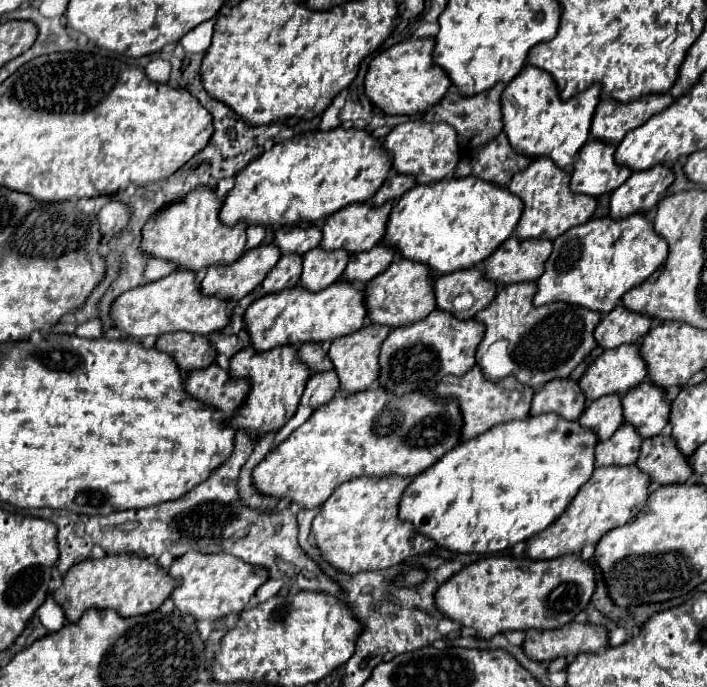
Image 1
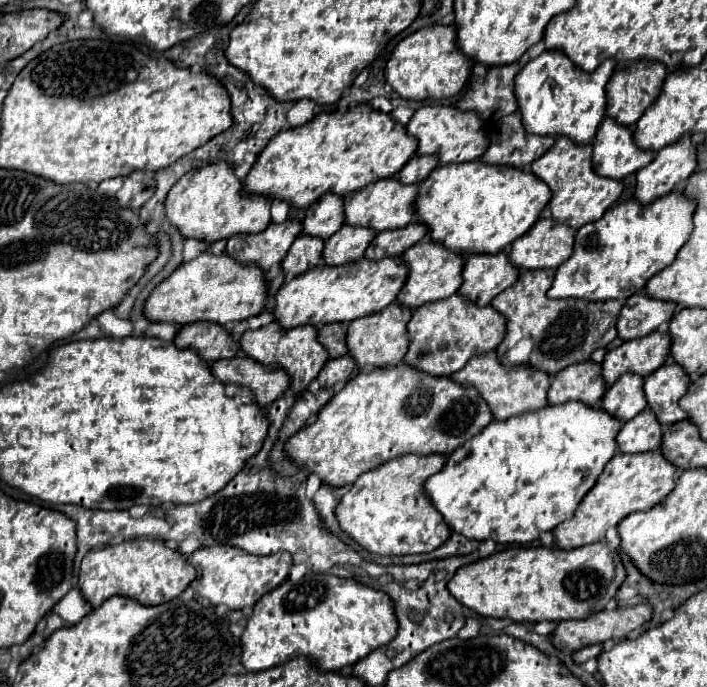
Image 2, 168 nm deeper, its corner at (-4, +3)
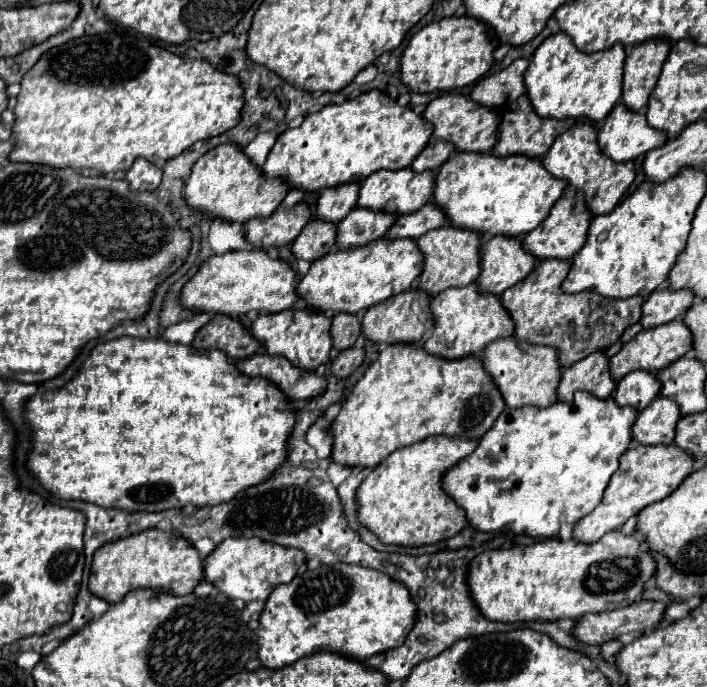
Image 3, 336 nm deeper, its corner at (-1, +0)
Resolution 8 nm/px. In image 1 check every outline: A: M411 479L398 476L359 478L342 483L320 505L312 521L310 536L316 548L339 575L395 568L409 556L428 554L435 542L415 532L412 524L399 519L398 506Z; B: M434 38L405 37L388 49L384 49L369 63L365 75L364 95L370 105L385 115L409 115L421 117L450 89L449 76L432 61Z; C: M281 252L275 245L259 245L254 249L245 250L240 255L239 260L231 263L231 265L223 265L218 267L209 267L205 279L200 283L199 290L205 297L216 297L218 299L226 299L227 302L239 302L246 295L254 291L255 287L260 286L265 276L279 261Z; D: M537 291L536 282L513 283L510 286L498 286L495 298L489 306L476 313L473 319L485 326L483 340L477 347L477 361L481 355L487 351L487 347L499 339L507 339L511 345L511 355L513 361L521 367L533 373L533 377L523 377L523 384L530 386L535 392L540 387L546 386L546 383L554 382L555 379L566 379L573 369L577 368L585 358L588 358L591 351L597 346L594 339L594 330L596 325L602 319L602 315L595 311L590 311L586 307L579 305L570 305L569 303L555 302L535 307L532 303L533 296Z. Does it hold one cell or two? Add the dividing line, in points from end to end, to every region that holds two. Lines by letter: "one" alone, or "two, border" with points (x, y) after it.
A: one
B: one
C: one
D: one

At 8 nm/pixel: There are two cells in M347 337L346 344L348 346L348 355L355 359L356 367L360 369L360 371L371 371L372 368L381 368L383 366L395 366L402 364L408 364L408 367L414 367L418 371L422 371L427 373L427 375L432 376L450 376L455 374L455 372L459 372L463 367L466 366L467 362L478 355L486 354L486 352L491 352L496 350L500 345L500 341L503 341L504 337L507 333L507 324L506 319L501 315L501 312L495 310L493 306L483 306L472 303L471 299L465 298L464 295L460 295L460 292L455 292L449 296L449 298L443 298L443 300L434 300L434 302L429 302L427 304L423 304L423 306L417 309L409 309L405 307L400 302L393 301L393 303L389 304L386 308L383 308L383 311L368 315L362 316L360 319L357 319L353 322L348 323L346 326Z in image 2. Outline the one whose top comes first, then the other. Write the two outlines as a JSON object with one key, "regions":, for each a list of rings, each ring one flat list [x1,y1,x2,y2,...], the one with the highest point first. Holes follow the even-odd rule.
{"regions":[[[457,291,449,298,434,300,414,309,407,331,410,345,402,364,427,375,451,377,471,358,496,350,506,336,507,324,505,317,493,306,480,307]],[[393,301,383,311,362,316,346,326,348,355,355,359,356,367,360,371,371,371,372,368,383,366,400,365,404,353,408,351,410,339,408,337,407,325,411,321,414,309,405,307,400,302]]]}

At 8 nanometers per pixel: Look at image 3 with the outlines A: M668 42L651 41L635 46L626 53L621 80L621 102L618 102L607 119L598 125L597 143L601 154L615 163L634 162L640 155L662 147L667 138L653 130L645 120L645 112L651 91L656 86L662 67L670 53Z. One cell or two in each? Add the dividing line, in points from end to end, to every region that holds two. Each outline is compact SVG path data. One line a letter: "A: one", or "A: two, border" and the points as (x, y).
A: two, border (621, 102), (627, 109), (634, 112), (643, 111)

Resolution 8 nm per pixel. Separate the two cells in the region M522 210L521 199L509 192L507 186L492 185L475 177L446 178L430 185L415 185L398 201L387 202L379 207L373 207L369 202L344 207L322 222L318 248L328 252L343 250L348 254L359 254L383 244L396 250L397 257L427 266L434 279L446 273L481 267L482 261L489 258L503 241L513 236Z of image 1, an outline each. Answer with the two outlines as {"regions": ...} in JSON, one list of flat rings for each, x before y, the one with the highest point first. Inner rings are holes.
{"regions":[[[475,177,446,178,430,185,415,185,393,202,380,244,396,250,397,257,427,266,434,279,446,273,481,267,482,261,513,236,522,210,521,199,509,192,507,186,492,185]],[[369,202,355,203,330,215,319,227,322,237,318,248,328,252,343,250,348,254,359,254,375,248,384,235,392,204,392,202,387,202,379,207,373,207]]]}

